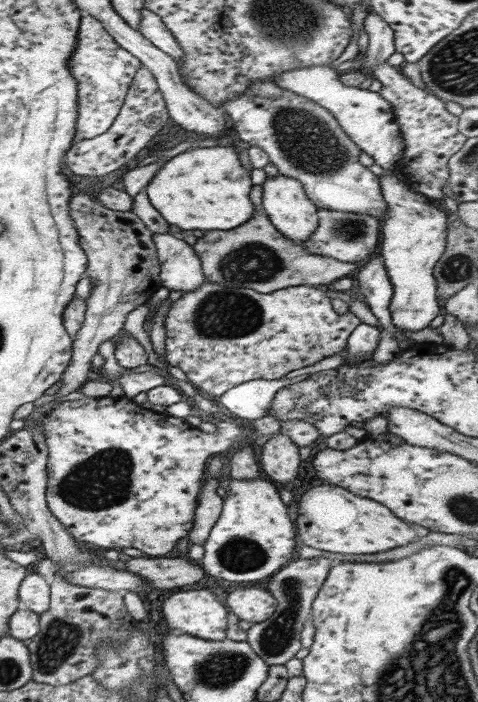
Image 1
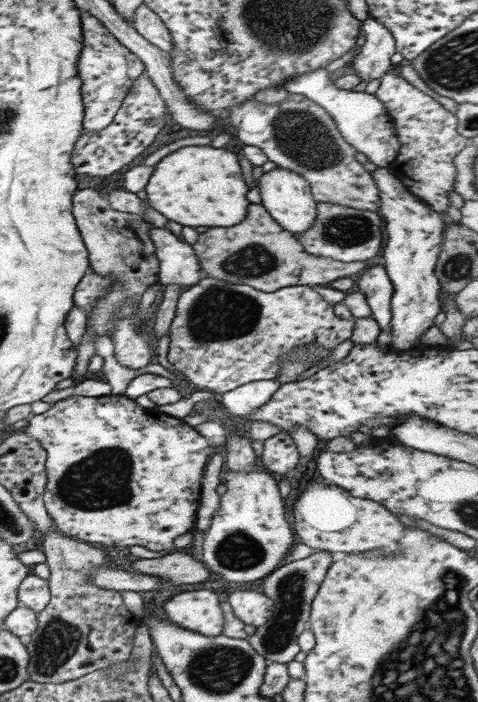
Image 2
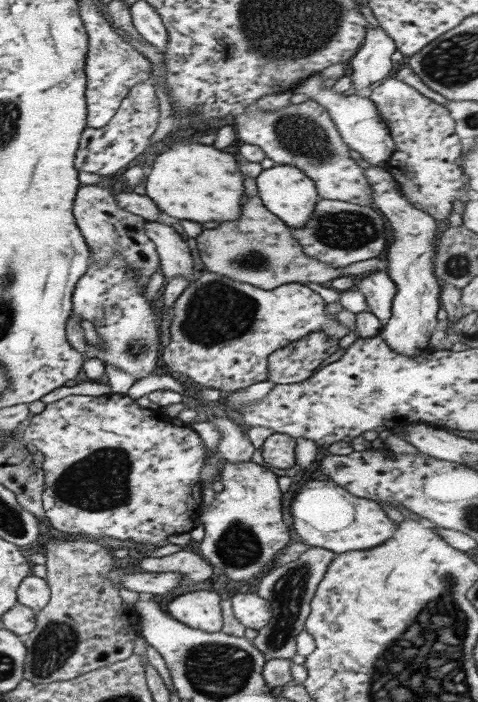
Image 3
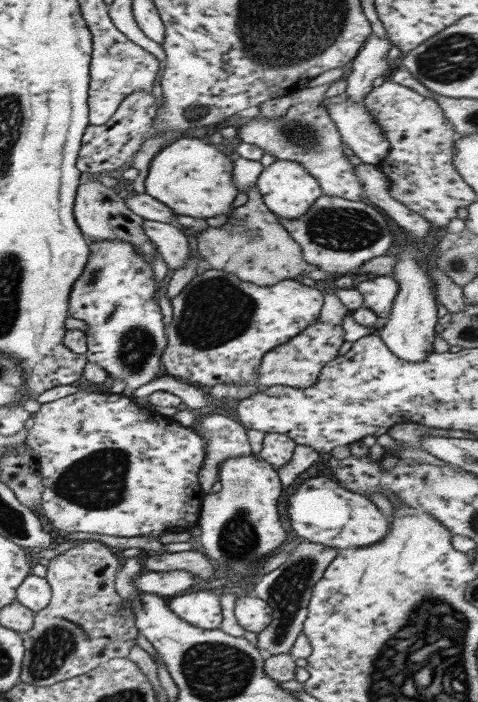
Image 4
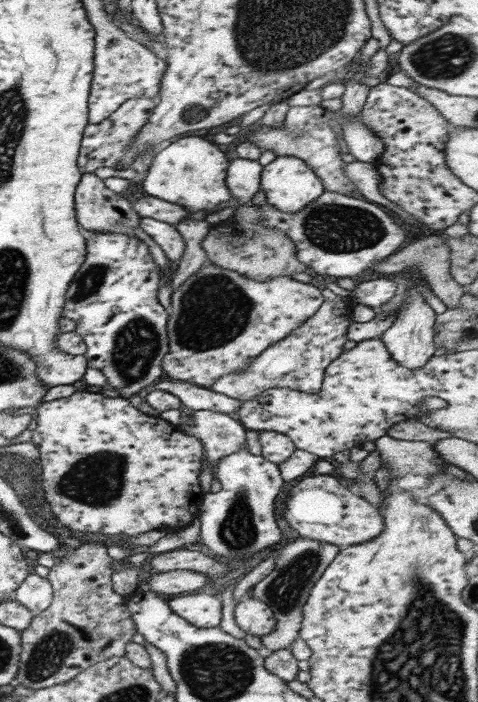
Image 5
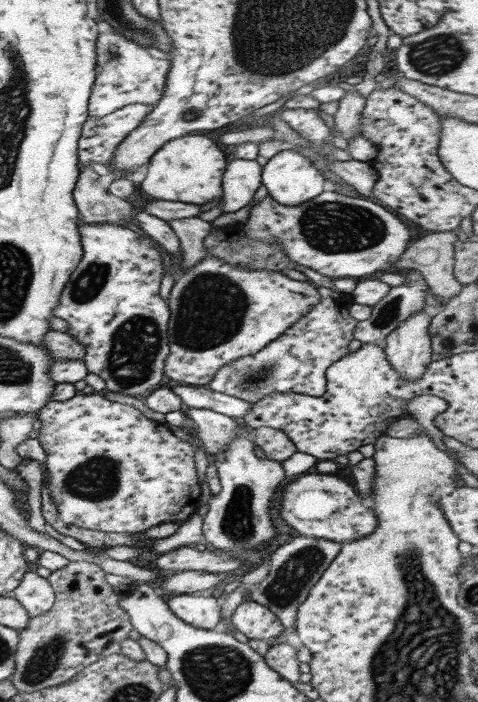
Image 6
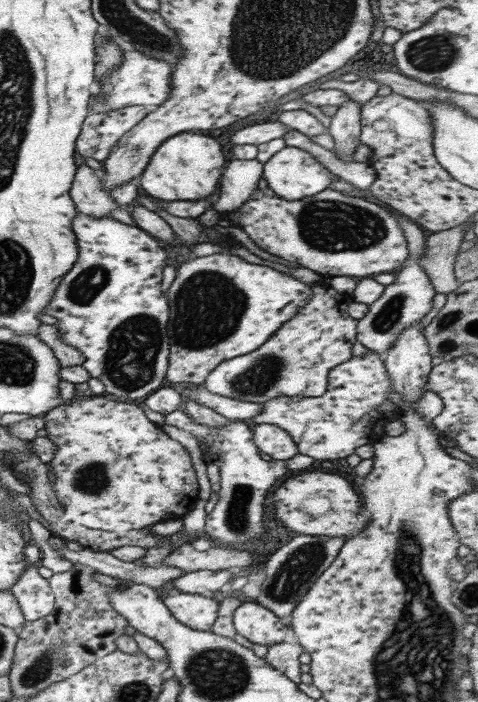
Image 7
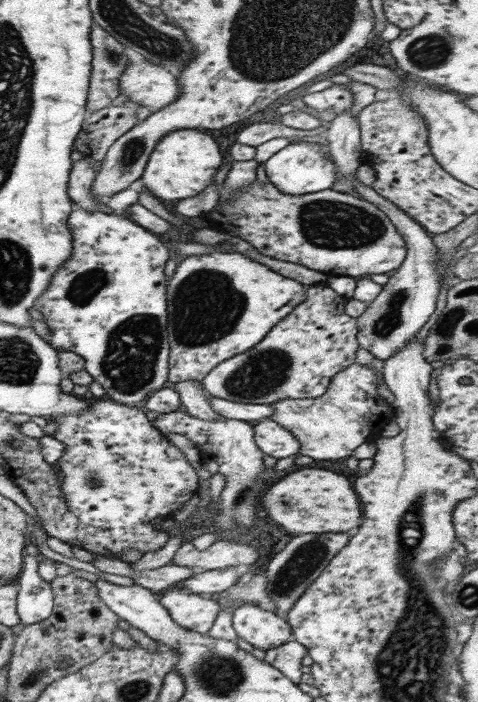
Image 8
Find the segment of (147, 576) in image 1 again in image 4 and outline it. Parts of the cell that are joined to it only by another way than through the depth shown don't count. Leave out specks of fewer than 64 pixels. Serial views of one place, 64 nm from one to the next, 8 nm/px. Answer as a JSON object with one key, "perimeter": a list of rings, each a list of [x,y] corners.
{"perimeter":[[[188,550],[188,552],[159,552],[157,555],[148,557],[144,564],[144,571],[168,572],[183,570],[192,573],[197,578],[207,580],[213,578],[214,564],[204,553]]]}

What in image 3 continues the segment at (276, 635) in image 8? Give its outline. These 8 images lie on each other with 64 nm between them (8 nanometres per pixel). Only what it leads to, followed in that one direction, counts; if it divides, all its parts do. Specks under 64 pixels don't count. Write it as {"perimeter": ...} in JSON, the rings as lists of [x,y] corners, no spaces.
{"perimeter":[[[255,592],[234,594],[230,596],[234,616],[244,624],[245,628],[259,630],[266,626],[272,617],[272,606],[269,600],[258,596]]]}

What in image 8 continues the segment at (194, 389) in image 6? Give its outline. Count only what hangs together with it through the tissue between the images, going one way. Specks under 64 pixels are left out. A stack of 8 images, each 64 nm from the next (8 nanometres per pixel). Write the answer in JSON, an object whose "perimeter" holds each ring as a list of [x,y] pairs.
{"perimeter":[[[209,395],[212,408],[218,415],[229,419],[255,423],[273,415],[273,408],[266,404],[240,404]]]}

